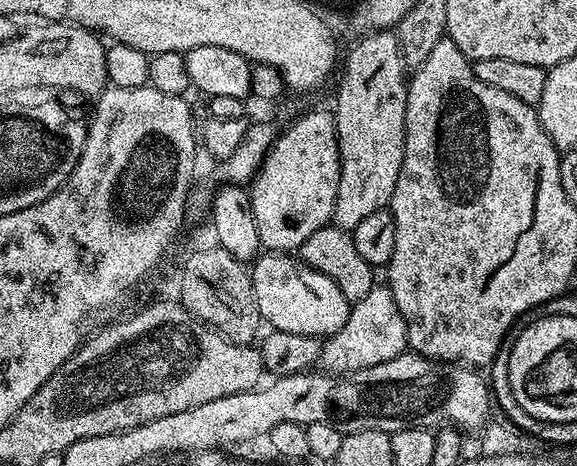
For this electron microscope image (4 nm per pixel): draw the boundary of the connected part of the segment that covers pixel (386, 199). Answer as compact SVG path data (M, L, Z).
M373 30L359 38L361 40L349 50L344 60L344 73L340 76L334 107L340 181L331 223L349 230L358 226L362 218L391 205L404 157L409 81L395 31Z

